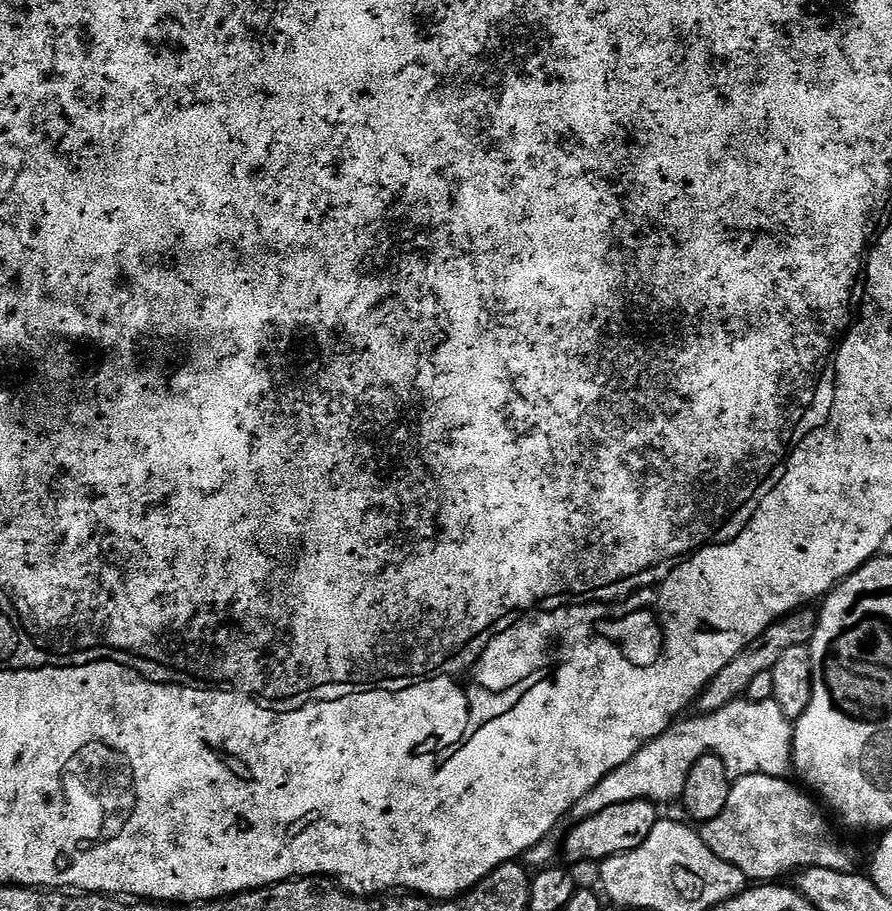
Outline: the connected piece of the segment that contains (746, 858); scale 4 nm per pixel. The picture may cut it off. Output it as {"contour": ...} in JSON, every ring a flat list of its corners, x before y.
{"contour":[[742,776,732,785,726,810,718,818,703,821,699,833,718,858,738,866,752,882,776,882,783,872,795,874,806,868,849,871,853,867,852,856,832,833,832,824,823,811,803,787,795,788,788,778]]}

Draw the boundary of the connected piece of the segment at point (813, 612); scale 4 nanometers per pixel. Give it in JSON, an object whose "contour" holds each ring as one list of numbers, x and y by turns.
{"contour":[[805,606,797,611,789,612,781,620,773,622,761,636,754,638,754,642,750,642,741,652,734,654,734,658,730,658,730,662,726,662,726,666,722,666,722,670,718,670,718,674,698,697,699,711,704,714,717,712,722,710,722,706,741,699,750,686,750,682,758,674,771,672,774,666,778,666,778,658,782,658,782,654,786,650,790,650,790,646,811,645,812,636,816,632,817,619,817,609]]}

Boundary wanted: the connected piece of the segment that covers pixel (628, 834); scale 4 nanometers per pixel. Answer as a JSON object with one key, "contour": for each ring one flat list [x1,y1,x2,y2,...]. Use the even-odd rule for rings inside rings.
{"contour":[[631,800,625,804,606,806,596,816,586,816,577,819,576,825,568,832,568,837,562,844,562,856,574,863,580,864,583,860,603,862,611,856,617,856,630,850,638,850,646,838,650,838,650,830,654,830,658,813,657,805,651,800]]}

